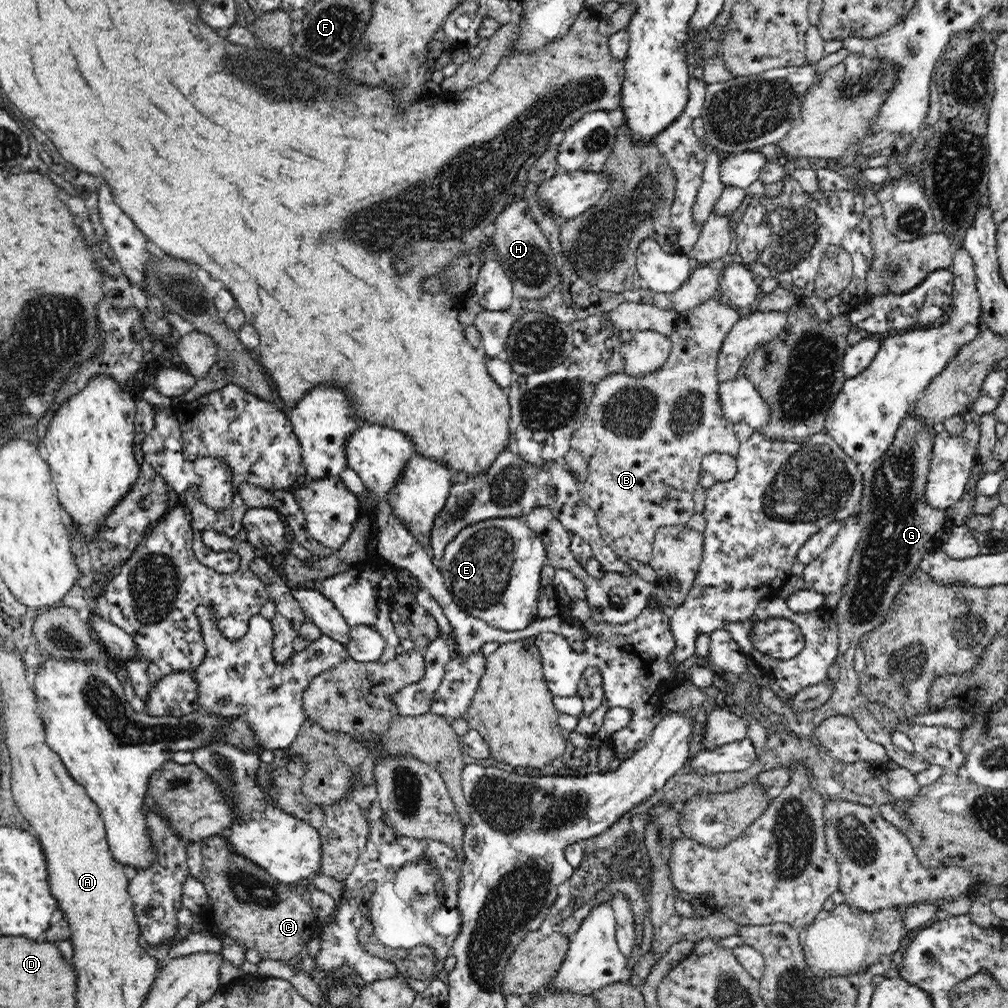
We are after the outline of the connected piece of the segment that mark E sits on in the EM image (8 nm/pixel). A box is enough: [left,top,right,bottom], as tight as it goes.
[437,517,549,631]

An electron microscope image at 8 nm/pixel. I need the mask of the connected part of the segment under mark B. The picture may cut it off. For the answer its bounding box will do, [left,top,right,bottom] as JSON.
[570,297,743,563]

